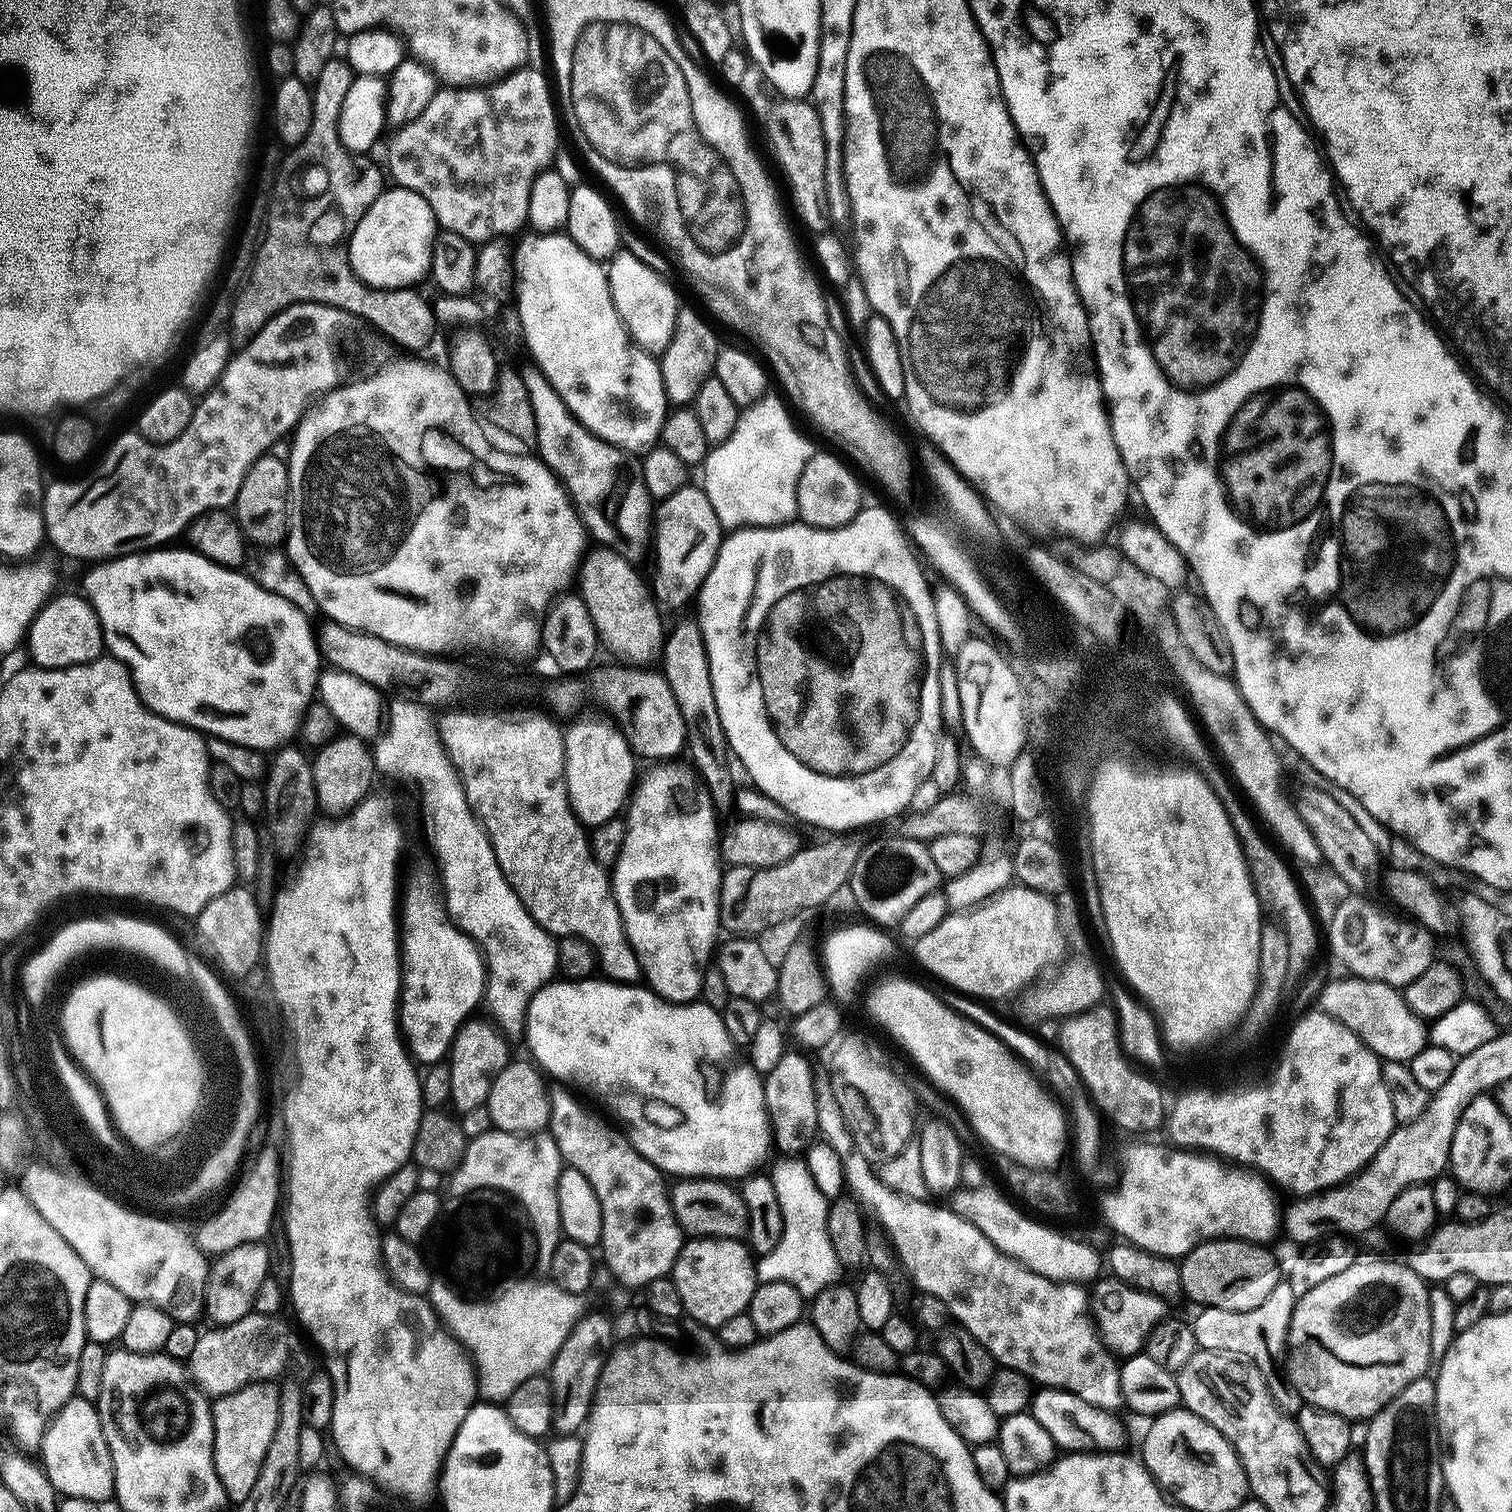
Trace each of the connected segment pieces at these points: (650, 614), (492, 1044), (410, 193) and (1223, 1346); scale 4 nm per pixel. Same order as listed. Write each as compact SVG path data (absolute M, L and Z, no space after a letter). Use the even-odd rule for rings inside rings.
M596 546L596 549L589 551L587 555L583 557L582 563L578 569L578 595L586 602L586 610L590 610L590 618L594 618L594 630L598 634L598 638L600 639L601 645L605 649L609 648L610 651L613 652L614 655L617 656L617 661L623 662L628 666L652 666L652 664L661 659L662 653L664 651L664 642L666 639L666 627L664 628L664 624L660 621L660 612L656 609L658 607L657 601L654 599L654 592L651 587L648 588L644 585L644 580L642 577L636 573L637 565L633 563L633 561L627 560L626 558L622 558L617 552L611 548L611 546Z
M472 1018L461 1024L452 1040L452 1065L448 1068L448 1088L452 1091L452 1104L460 1114L466 1110L474 1110L474 1106L488 1103L494 1078L510 1062L507 1044L509 1041L502 1035L499 1027L493 1026L487 1019L476 1019Z
M392 186L381 192L358 222L352 239L348 241L348 261L351 262L356 277L372 288L410 288L417 283L415 280L420 280L423 276L425 279L431 273L432 247L437 235L436 215L430 210L426 198L409 188Z
M1281 1282L1270 1290L1270 1298L1262 1302L1254 1310L1235 1312L1234 1310L1222 1310L1221 1308L1201 1307L1196 1316L1196 1321L1191 1321L1190 1327L1197 1345L1201 1349L1210 1352L1237 1352L1240 1356L1252 1360L1251 1367L1264 1375L1268 1387L1278 1390L1286 1378L1282 1373L1281 1357L1285 1355L1285 1340L1288 1323L1292 1317L1292 1309L1296 1307L1297 1297L1292 1293L1292 1288L1287 1282Z

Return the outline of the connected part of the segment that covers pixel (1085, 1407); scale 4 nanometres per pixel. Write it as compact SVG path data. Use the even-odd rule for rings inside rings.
M1041 1387L1032 1397L1030 1414L1038 1426L1042 1426L1042 1430L1054 1438L1057 1449L1068 1454L1084 1454L1089 1449L1097 1453L1119 1452L1128 1440L1128 1432L1124 1429L1123 1422L1116 1417L1118 1415L1115 1411L1099 1408L1062 1388Z

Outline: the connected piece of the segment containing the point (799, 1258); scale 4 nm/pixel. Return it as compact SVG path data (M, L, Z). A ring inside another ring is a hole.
M794 1156L784 1158L770 1170L770 1175L782 1208L783 1234L778 1246L757 1261L757 1279L761 1283L786 1281L804 1297L814 1297L822 1289L837 1283L842 1271L826 1224L829 1199L818 1190L803 1159Z

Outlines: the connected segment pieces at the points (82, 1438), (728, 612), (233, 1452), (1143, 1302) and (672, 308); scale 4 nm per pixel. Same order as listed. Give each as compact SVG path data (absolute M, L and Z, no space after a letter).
M73 1398L67 1400L52 1417L44 1432L42 1469L48 1475L48 1483L60 1491L61 1497L73 1496L87 1500L113 1499L116 1491L114 1466L110 1446L106 1446L106 1434L102 1434L100 1412L91 1400Z
M861 507L859 514L849 524L843 524L841 528L810 528L803 522L789 522L775 528L745 526L721 539L714 566L694 600L694 605L696 604L694 616L699 623L700 633L704 639L702 646L708 655L708 669L714 686L714 702L718 706L718 714L724 727L724 737L727 740L727 747L730 749L731 755L736 756L744 763L747 779L752 779L757 784L753 785L763 795L770 797L776 804L779 804L785 813L789 812L790 815L797 816L798 819L805 820L806 823L813 824L816 828L829 828L829 833L832 834L844 834L849 830L860 830L856 828L862 827L863 824L876 824L879 820L888 820L891 816L896 815L899 817L908 808L914 790L923 780L929 779L934 770L934 758L938 754L942 739L942 733L940 733L940 730L942 731L942 713L940 714L942 649L934 592L933 589L928 589L928 580L924 577L924 572L920 569L920 564L916 561L915 555L917 556L917 553L914 551L909 537L905 535L905 529L902 527L901 521L896 521L884 508Z
M248 1382L211 1405L212 1457L225 1497L233 1505L249 1497L279 1422L279 1394L272 1382Z
M1107 1278L1108 1280L1097 1279L1094 1286L1096 1289L1091 1289L1090 1292L1090 1312L1094 1317L1094 1323L1100 1338L1103 1341L1104 1347L1109 1352L1115 1354L1120 1358L1127 1358L1129 1356L1137 1355L1143 1349L1144 1342L1153 1328L1165 1319L1166 1308L1165 1301L1159 1300L1157 1296L1151 1296L1149 1292L1142 1292L1138 1288L1132 1288L1129 1284L1123 1284L1118 1279Z
M617 251L606 268L612 301L634 343L649 354L663 353L676 329L676 292L646 261L624 251Z

